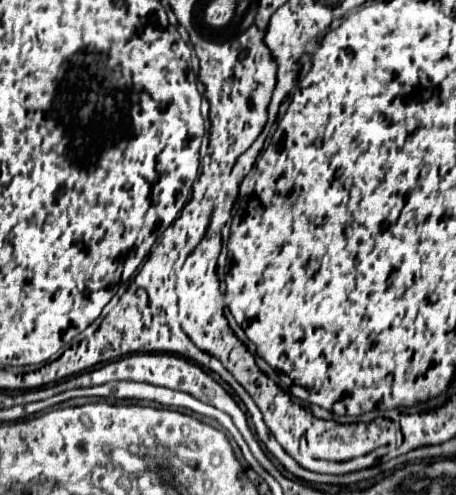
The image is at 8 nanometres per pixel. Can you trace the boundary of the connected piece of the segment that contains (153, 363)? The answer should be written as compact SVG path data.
M135 353L127 355L120 358L119 361L105 363L105 365L99 367L99 369L91 369L91 371L87 371L85 375L75 375L75 377L65 379L65 381L61 381L61 383L57 383L57 385L38 388L35 389L35 391L23 391L23 393L19 393L19 395L13 397L13 403L15 403L15 405L27 405L27 403L31 403L31 401L41 401L41 399L53 397L53 395L57 395L57 393L61 393L61 391L67 391L67 389L91 387L91 385L101 385L101 383L109 383L109 381L143 381L143 383L155 383L155 385L161 385L161 387L173 387L173 389L177 389L177 391L187 391L189 395L195 395L195 399L201 399L203 403L205 403L205 395L211 395L211 397L209 397L209 403L213 403L213 407L225 411L225 413L233 419L233 423L237 425L237 429L241 431L241 435L243 435L245 441L249 443L249 449L253 451L255 459L257 459L263 467L267 465L267 471L273 469L273 465L269 463L269 459L267 459L267 463L265 463L265 451L261 449L261 445L255 441L253 433L249 431L249 427L247 427L247 417L245 417L245 413L239 409L239 405L233 401L233 397L231 397L213 377L209 377L201 367L197 367L195 363L185 361L184 357L182 358L173 354Z

